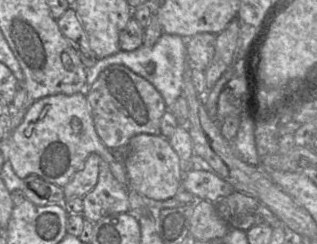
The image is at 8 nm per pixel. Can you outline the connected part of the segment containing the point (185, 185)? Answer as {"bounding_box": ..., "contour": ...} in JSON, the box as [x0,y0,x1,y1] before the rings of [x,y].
{"bounding_box":[182,169,235,203],"contour":[[[192,169],[183,175],[182,188],[198,199],[212,203],[229,196],[235,190],[224,179],[210,169]]]}

